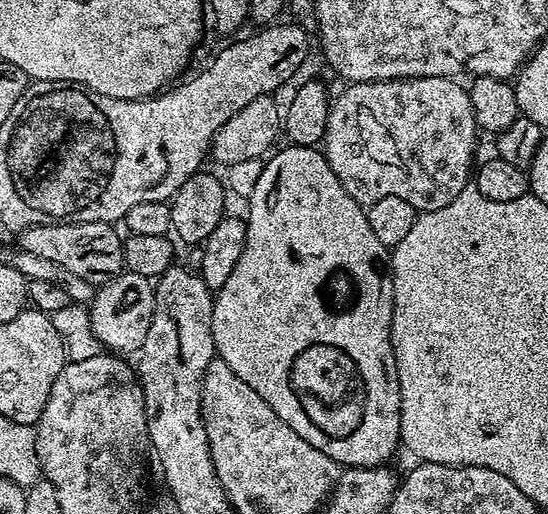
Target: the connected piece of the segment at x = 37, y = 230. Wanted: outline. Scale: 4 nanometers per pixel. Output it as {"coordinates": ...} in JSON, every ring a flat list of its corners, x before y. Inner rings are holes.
{"coordinates":[[99,222,38,224,24,229,18,235,17,244,28,250,29,254,40,255,71,274,84,278,93,286,98,286,124,271,123,238,115,230,112,225]]}

